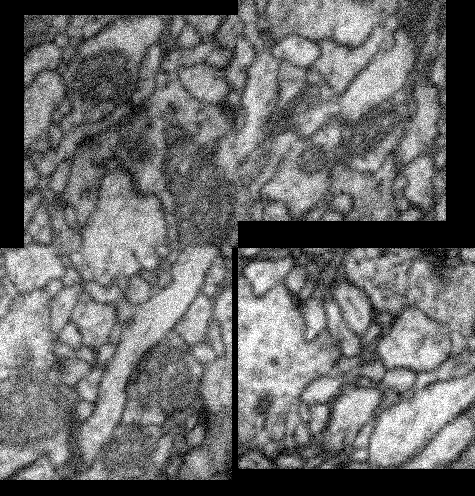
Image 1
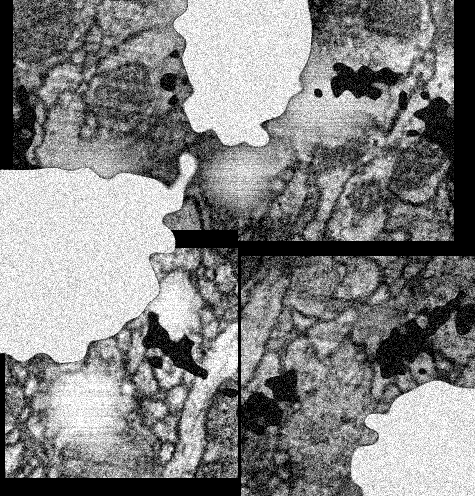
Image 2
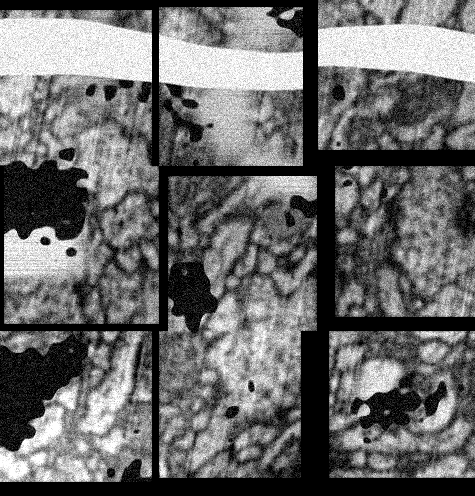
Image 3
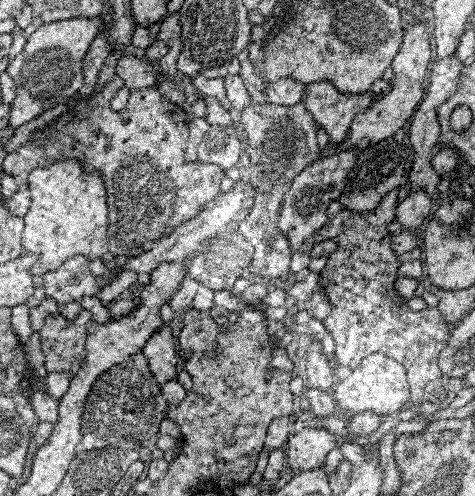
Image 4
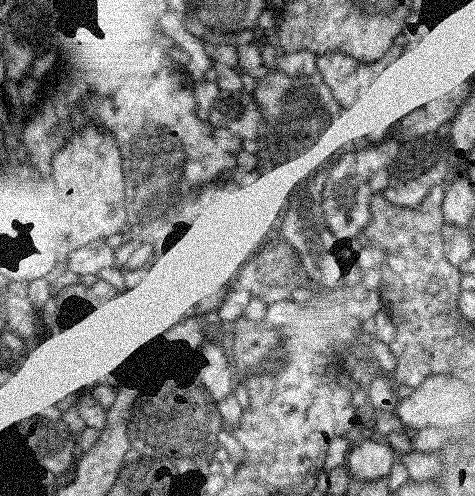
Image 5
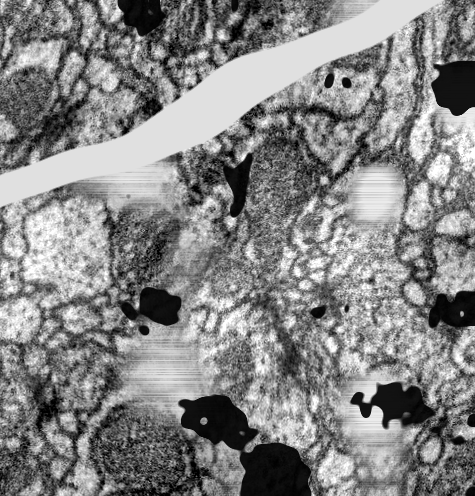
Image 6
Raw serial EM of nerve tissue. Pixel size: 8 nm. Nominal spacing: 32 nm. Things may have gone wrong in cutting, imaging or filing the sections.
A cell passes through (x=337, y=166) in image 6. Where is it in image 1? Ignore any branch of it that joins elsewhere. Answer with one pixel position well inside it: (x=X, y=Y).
(x=340, y=66)

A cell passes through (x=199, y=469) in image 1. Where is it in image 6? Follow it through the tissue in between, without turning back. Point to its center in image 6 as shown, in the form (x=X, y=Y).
(x=250, y=384)

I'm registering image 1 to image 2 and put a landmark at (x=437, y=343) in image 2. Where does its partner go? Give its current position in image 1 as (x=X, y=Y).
(x=372, y=295)

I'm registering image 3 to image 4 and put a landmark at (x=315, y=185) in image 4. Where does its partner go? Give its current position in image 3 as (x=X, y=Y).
(x=365, y=117)

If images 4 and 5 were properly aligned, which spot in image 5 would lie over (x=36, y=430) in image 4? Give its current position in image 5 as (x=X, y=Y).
(x=84, y=435)

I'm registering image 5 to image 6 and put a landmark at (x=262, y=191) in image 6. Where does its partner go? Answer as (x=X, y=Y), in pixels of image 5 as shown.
(x=284, y=137)

